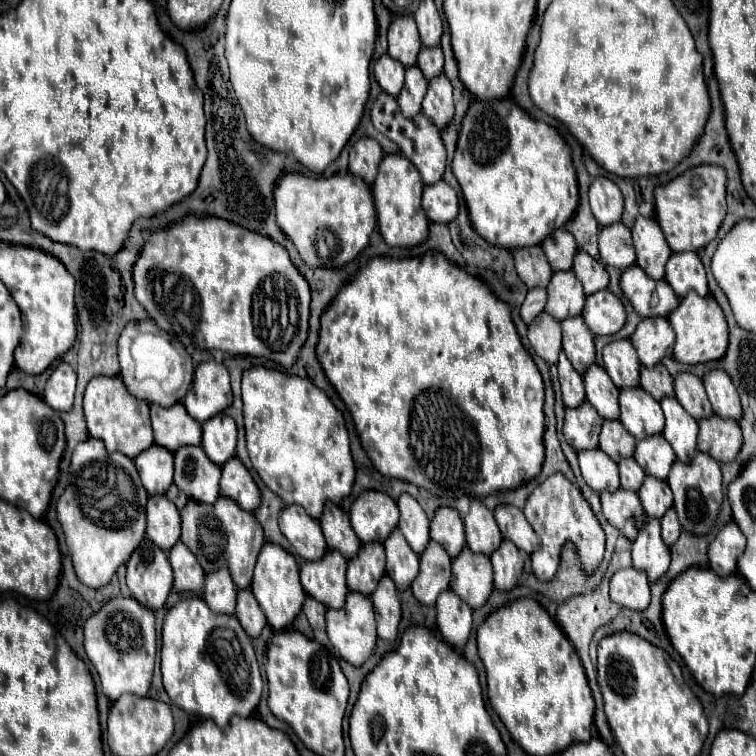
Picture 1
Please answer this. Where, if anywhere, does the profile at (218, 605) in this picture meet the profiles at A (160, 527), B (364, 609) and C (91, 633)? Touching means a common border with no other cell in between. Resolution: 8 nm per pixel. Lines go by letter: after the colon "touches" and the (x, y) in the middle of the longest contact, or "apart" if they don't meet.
A: apart
B: apart
C: apart

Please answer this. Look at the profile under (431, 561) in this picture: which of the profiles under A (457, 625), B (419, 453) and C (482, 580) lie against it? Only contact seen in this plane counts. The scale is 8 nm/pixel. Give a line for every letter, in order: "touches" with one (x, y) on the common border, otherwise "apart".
A: touches (438, 595)
B: apart
C: touches (450, 574)

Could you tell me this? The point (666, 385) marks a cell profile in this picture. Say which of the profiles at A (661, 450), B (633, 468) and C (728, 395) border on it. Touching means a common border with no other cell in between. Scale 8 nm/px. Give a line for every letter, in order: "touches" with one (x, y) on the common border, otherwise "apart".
A: apart
B: apart
C: apart

